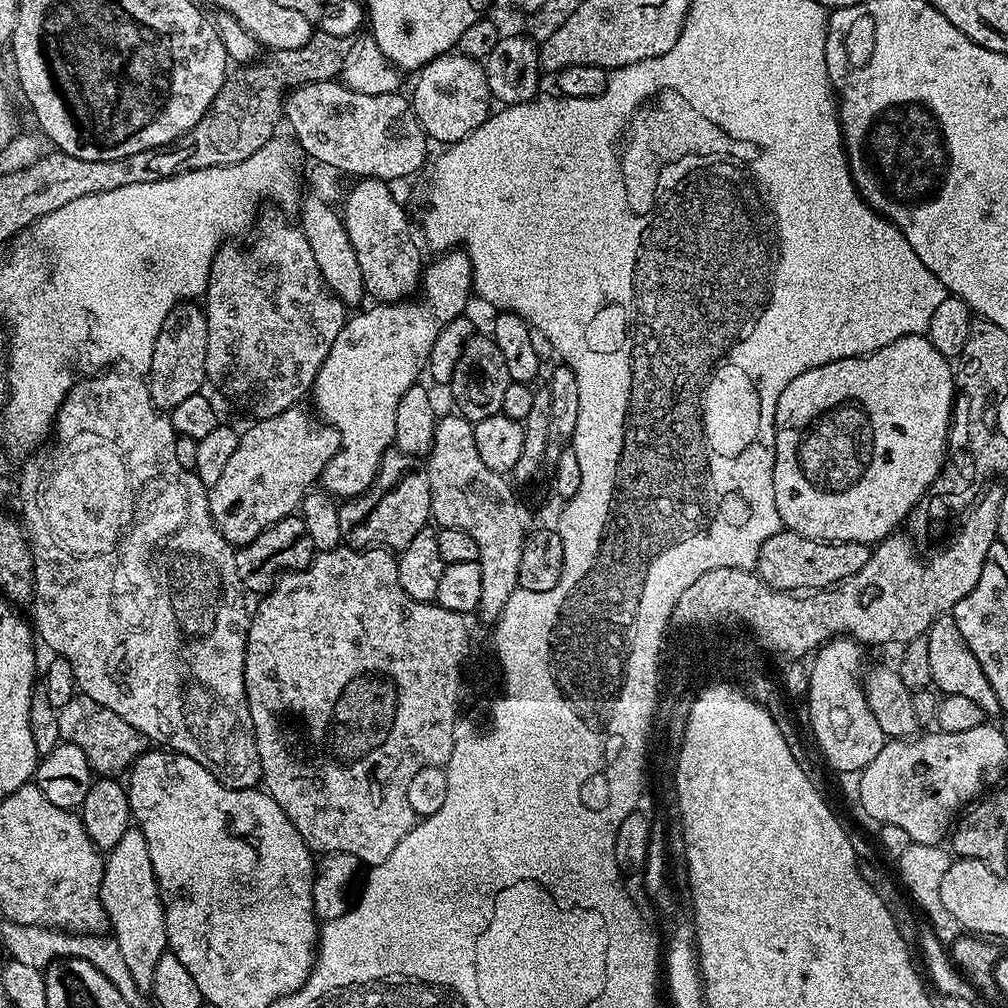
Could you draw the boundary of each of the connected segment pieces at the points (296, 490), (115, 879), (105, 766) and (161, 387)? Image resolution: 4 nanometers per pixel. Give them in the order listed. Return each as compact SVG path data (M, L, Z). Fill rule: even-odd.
M300 406L288 408L282 414L256 420L248 429L243 429L238 450L234 450L230 462L223 468L215 488L208 489L210 514L221 534L234 546L250 543L258 534L274 526L274 522L293 515L304 501L304 495L315 485L312 483L323 477L325 466L340 448L338 430L321 422L311 411L303 412L302 409Z
M133 826L126 834L122 834L122 842L118 846L107 849L104 861L104 873L100 883L100 901L108 915L111 935L118 942L118 950L122 950L122 959L142 990L151 989L154 982L154 970L158 960L169 951L166 934L166 918L164 903L160 897L160 887L154 874L154 866L150 862L150 846L146 846L146 838L140 829Z
M77 694L58 711L61 741L78 746L82 754L86 754L86 762L90 762L93 773L120 774L116 773L120 771L123 773L132 761L138 759L146 750L146 737L138 730L134 730L130 722L114 714L114 710L106 710L98 702L94 702L94 698Z
M196 302L177 304L166 314L162 330L154 342L154 354L146 373L150 398L157 409L171 410L190 394L201 391L206 384L206 342L208 341L208 317Z

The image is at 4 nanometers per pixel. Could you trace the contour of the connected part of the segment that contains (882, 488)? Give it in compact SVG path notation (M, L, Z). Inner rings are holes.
M924 334L903 336L890 342L890 346L882 346L865 356L842 358L838 362L806 370L806 374L798 374L798 378L794 378L794 382L790 382L786 390L782 390L776 411L774 502L778 506L781 525L787 531L797 532L806 538L829 542L862 542L869 546L875 546L892 535L901 527L903 520L905 523L911 517L920 501L927 497L928 488L936 481L936 475L944 467L956 390L954 368L949 357L943 356Z

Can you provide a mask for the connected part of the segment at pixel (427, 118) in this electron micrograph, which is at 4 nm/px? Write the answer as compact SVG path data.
M459 54L440 56L419 69L416 78L416 85L413 86L412 92L410 91L412 109L418 118L418 122L423 126L424 133L435 143L437 140L440 146L456 144L462 138L466 138L466 134L478 130L478 126L482 126L482 122L488 120L494 101L492 92L488 89L484 65L481 61L472 60L468 56L461 56Z

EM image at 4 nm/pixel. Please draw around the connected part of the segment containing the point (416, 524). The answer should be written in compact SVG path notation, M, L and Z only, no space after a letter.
M427 471L408 472L392 484L392 489L361 518L357 524L347 525L346 540L354 548L387 548L403 550L410 546L414 534L429 527L431 512L430 482Z

